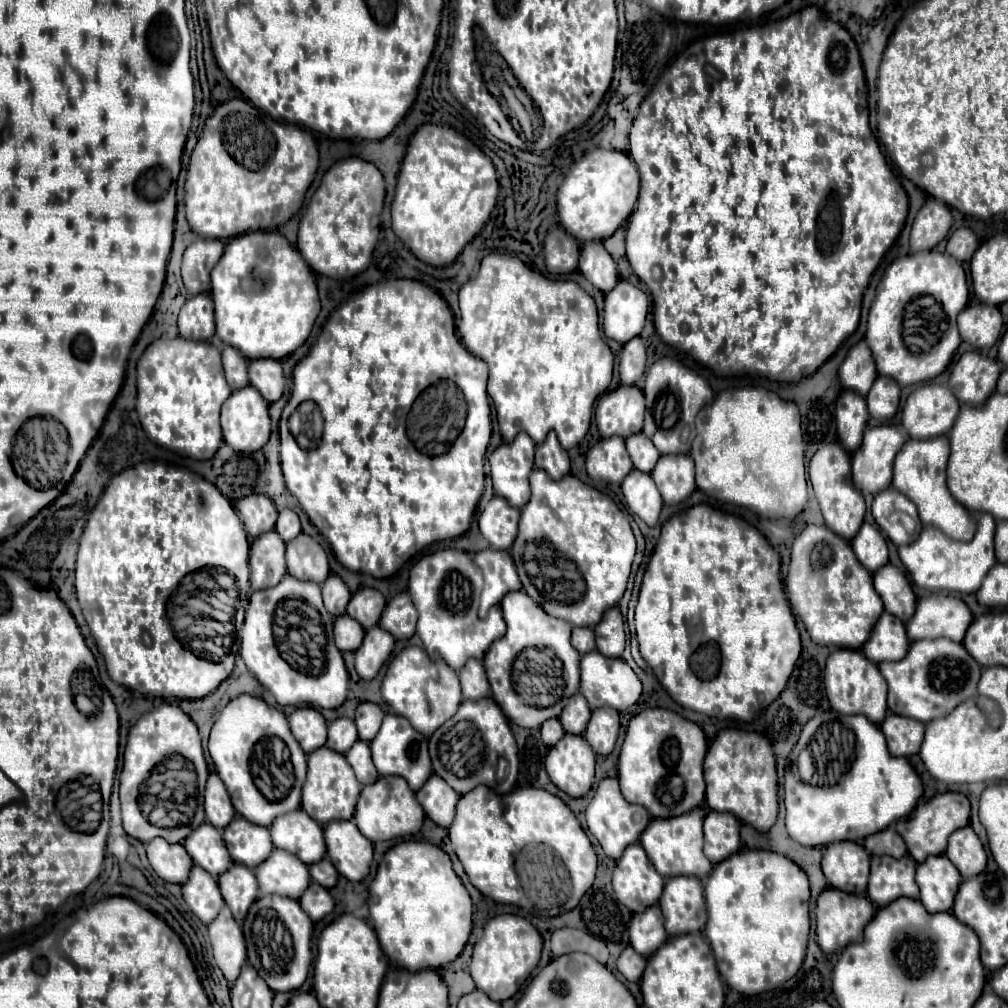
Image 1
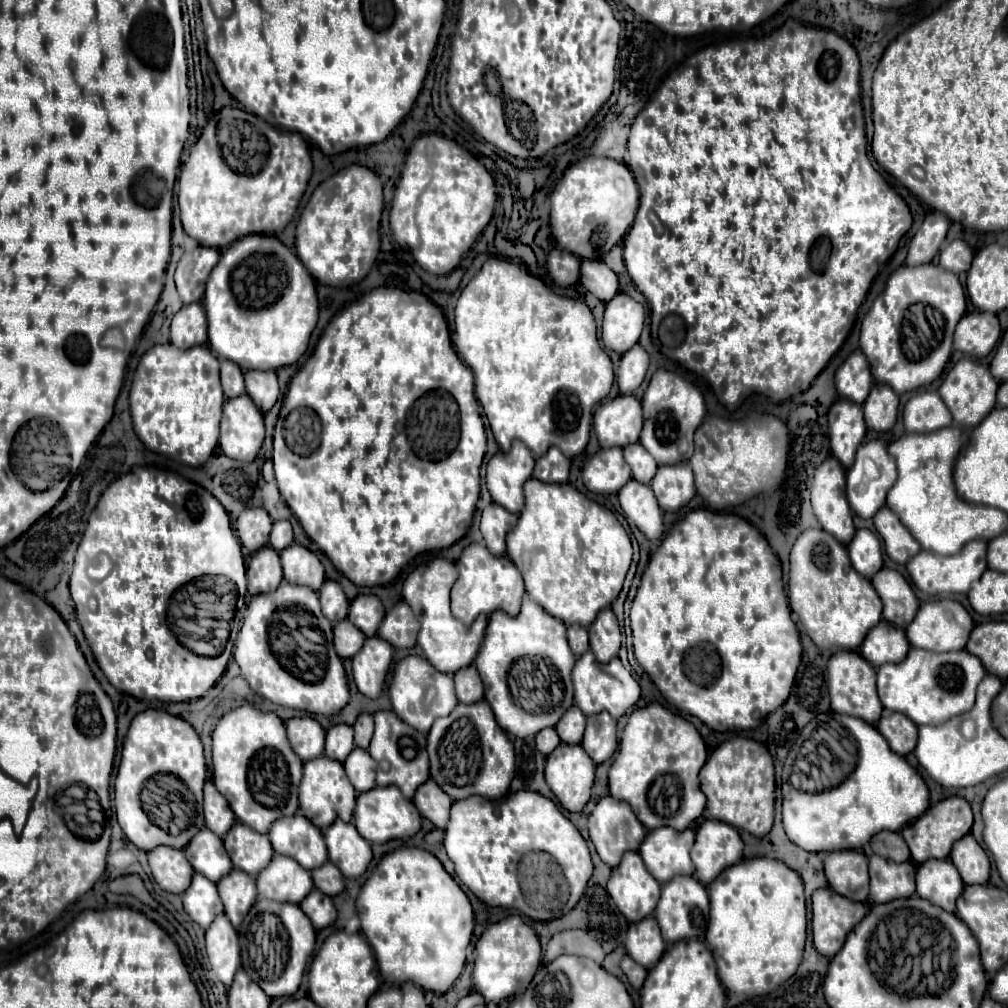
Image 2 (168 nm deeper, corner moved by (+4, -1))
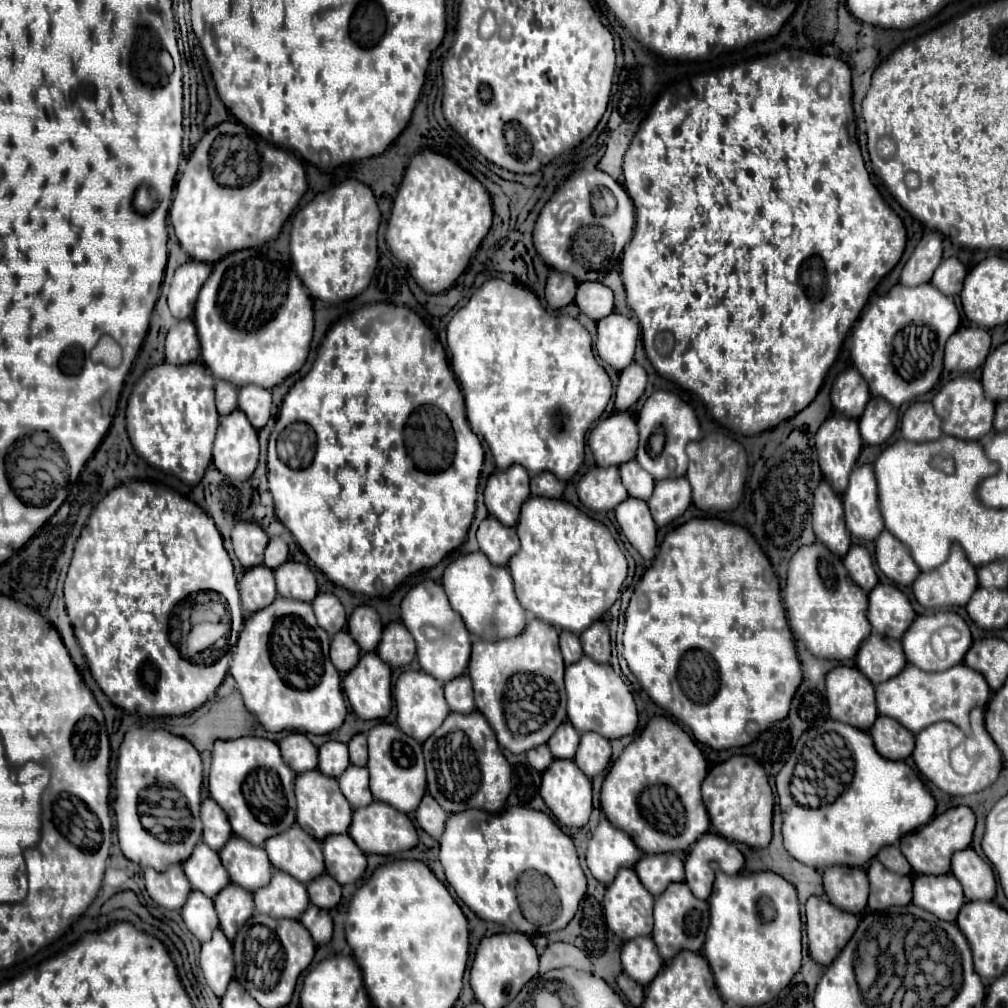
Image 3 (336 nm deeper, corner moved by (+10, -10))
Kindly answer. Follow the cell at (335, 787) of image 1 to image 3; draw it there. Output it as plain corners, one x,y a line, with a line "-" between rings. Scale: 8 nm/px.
319,770
303,772
295,780
295,796
297,796
297,822
315,840
323,840
331,834
347,832
353,810
347,798
343,798
343,792
339,790
339,784
335,778
327,778
325,774
319,774

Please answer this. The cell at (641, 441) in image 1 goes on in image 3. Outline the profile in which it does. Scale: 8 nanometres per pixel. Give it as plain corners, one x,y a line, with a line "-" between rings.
629,460
625,464
619,466
619,472
621,472
621,478
623,478
623,484
629,492
629,496
633,498
639,498
639,500
649,500
651,496
651,490
655,486
655,480
651,478
651,474
647,474
637,460

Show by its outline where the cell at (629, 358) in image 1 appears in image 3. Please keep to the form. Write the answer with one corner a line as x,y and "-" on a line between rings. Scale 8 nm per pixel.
631,364
627,366
621,376
619,376
619,386
617,386
617,394
615,394
615,408
625,412
629,410
645,392
647,386
647,374
639,364

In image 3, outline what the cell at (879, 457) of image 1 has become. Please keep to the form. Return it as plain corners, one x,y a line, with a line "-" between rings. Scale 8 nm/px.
869,464
851,472
849,486
843,492
847,530
863,540
875,540
883,530
883,518
877,504
877,482

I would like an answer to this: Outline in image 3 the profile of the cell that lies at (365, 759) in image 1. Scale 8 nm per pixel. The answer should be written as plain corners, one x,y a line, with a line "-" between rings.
349,766
339,778
339,788
345,794
345,798
349,800
349,804
353,808
359,806
369,806
373,802
373,794
369,790
369,774
367,768
361,766

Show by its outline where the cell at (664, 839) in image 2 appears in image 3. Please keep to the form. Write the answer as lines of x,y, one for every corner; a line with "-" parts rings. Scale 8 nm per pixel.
645,854
637,864
635,872
643,882
645,890
659,896
671,882
683,882
683,860
679,854

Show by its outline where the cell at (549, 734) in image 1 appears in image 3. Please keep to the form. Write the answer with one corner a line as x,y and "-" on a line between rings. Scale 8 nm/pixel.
543,744
543,746
537,746
537,748
529,750
529,752
527,752
527,760
529,760
529,764
531,764
537,772
543,772
543,770
547,770
547,766
553,762
553,756
551,756
549,748

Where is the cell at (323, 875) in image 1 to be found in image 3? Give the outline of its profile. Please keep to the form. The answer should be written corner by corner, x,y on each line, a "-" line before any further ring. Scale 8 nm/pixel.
323,874
315,882
307,884
307,892
309,892
311,902
325,910
335,908
341,900
341,886
329,874

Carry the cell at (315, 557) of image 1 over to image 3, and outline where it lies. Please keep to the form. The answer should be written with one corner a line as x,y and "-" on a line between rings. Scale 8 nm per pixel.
285,562
275,570
277,592
283,598
295,598
301,602
313,602
317,596
317,582
313,572
299,562

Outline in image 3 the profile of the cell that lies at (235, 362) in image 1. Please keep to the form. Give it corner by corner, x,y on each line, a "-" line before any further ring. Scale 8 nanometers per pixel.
215,382
215,402
217,402
217,412
221,416
231,414
231,410
237,408
237,388
231,386
229,382

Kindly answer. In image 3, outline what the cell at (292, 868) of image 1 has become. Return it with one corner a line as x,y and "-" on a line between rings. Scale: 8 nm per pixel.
281,870
273,874
267,886
253,892
253,898
257,912
273,918
299,920
299,914
303,914
309,906
305,884
291,878
291,874
283,874

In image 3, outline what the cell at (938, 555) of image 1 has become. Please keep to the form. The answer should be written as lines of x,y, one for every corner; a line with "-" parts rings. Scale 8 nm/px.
955,544
949,560
931,572
921,572
913,582
913,594
923,608
965,606
977,590
977,572

